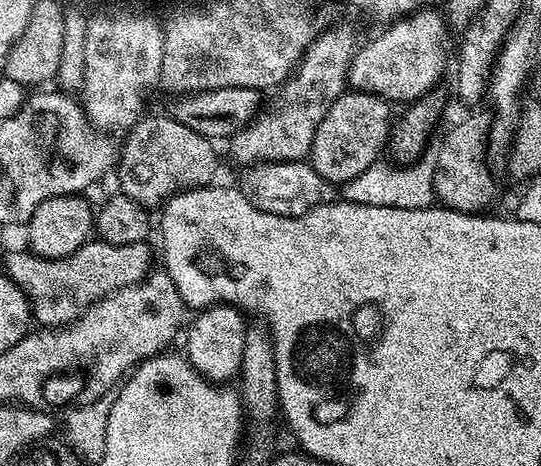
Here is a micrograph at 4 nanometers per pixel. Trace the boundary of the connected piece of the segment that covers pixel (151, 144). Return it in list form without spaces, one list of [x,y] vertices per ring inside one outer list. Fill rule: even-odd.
[[[164,115],[164,117],[142,117],[139,118],[138,122],[133,125],[129,131],[127,132],[127,139],[124,143],[121,144],[119,150],[119,161],[116,166],[116,176],[118,175],[118,181],[120,183],[119,190],[121,194],[124,194],[128,198],[134,200],[134,202],[140,204],[143,207],[151,207],[150,205],[157,203],[157,205],[163,204],[167,202],[175,194],[179,194],[181,191],[185,190],[195,190],[197,187],[205,187],[209,186],[215,179],[213,179],[216,169],[218,167],[218,159],[216,157],[216,153],[213,149],[215,147],[211,140],[208,140],[202,137],[201,134],[196,133],[192,129],[186,127],[186,125],[182,125],[181,122],[174,121],[171,119],[171,116]]]

